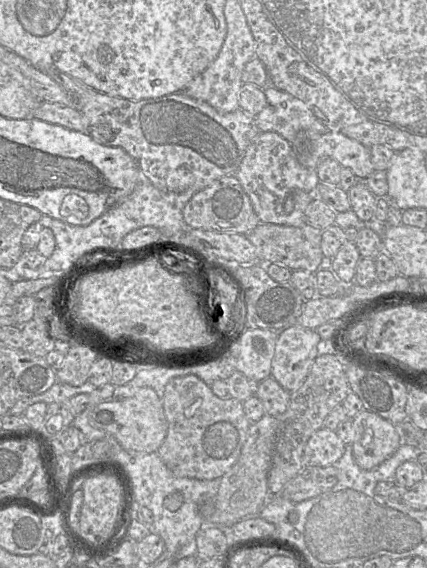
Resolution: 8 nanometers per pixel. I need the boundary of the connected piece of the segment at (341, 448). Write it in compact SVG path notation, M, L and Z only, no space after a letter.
M321 428L308 440L304 449L306 466L334 465L344 454L346 445L335 431Z

